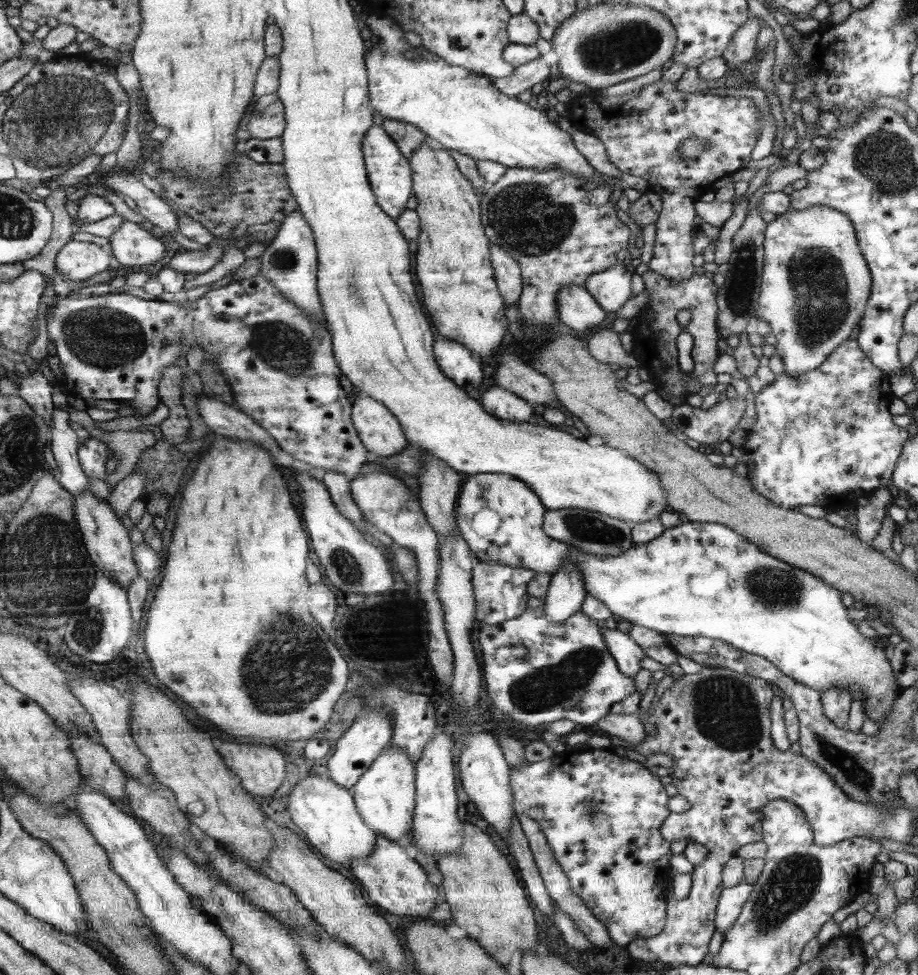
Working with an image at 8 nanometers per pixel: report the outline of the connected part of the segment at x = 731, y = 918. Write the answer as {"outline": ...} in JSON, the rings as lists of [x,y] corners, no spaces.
{"outline":[[[742,882],[730,888],[724,888],[721,892],[716,912],[716,929],[718,932],[727,931],[729,926],[738,920],[743,906],[750,898],[754,884]]]}

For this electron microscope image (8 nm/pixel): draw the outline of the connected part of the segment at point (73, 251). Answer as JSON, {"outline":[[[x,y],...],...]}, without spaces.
{"outline":[[[72,238],[58,251],[55,268],[56,272],[60,272],[70,280],[86,280],[94,274],[108,270],[110,256],[101,245]]]}

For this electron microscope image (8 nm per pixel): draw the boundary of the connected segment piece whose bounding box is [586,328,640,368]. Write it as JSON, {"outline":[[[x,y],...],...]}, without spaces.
{"outline":[[[598,328],[586,343],[589,352],[604,364],[640,367],[640,359],[633,352],[624,350],[618,335],[614,329]]]}

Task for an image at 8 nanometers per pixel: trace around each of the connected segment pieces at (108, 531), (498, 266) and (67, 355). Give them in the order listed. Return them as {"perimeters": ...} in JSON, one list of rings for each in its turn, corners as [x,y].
{"perimeters":[[[[89,490],[81,492],[74,498],[76,520],[94,565],[102,571],[104,577],[108,577],[122,588],[128,589],[139,574],[134,556],[132,556],[132,540],[128,536],[128,530],[122,526],[123,522],[120,522],[120,519],[114,514],[106,499],[98,499]]],[[[492,242],[490,250],[498,288],[505,297],[506,304],[517,304],[523,289],[521,266],[500,245]]],[[[262,273],[251,276],[241,281],[229,283],[226,286],[211,289],[195,302],[188,301],[183,305],[179,305],[173,301],[162,301],[160,299],[146,300],[136,297],[126,292],[124,293],[106,293],[99,296],[82,296],[81,298],[71,298],[68,294],[65,298],[57,300],[53,307],[49,310],[46,320],[48,338],[54,348],[56,348],[56,357],[61,361],[64,369],[64,379],[61,383],[67,390],[68,396],[78,396],[84,398],[100,398],[113,400],[117,403],[125,403],[137,409],[137,413],[133,415],[147,415],[155,409],[154,396],[158,396],[158,382],[164,374],[164,368],[168,368],[174,364],[180,356],[187,355],[190,347],[198,345],[205,352],[205,357],[211,356],[215,362],[215,366],[225,376],[226,382],[230,385],[235,401],[240,405],[241,411],[248,416],[253,417],[262,428],[265,428],[277,441],[279,446],[285,450],[292,458],[301,460],[314,466],[314,468],[323,468],[325,471],[333,470],[344,473],[348,478],[360,474],[360,467],[364,462],[371,459],[370,452],[361,441],[360,433],[356,426],[352,426],[350,420],[350,400],[346,398],[346,392],[342,390],[338,378],[340,378],[341,369],[338,368],[337,360],[334,358],[333,347],[331,342],[331,331],[324,328],[320,323],[315,323],[297,304],[291,303],[288,297],[285,297],[276,285],[273,285],[270,279],[267,279]]]]}

